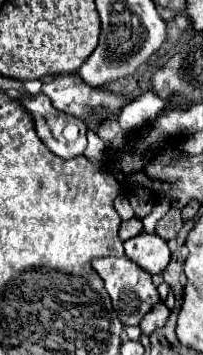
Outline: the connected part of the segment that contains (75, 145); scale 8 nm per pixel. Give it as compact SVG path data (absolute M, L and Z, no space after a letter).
M23 97L23 107L31 113L41 141L61 159L83 155L87 147L87 127L81 119L53 109L49 97Z

